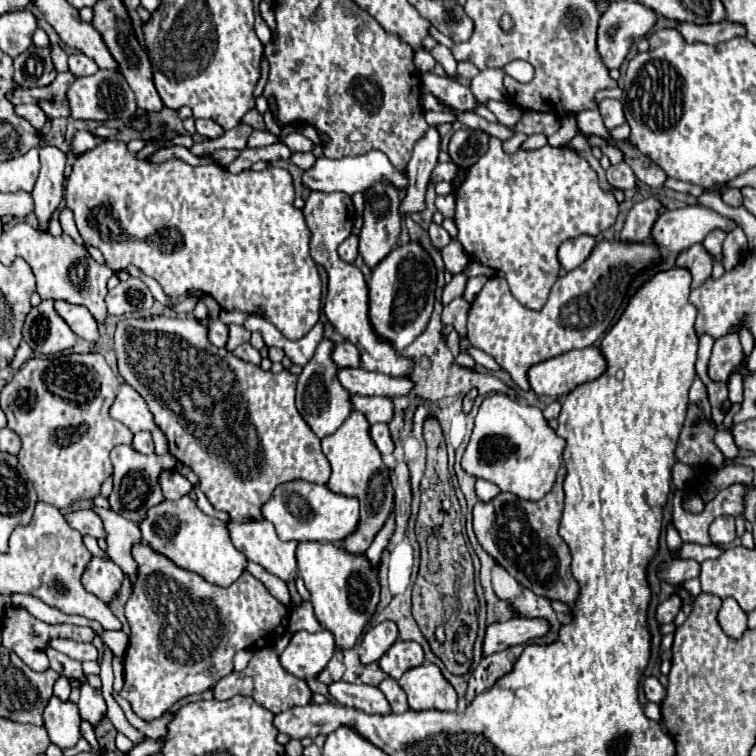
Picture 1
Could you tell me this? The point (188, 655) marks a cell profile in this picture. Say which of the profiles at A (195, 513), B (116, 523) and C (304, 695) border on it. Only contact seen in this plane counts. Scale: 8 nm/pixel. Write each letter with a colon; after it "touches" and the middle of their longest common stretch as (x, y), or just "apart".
A: touches (186, 568)
B: touches (133, 558)
C: touches (222, 678)

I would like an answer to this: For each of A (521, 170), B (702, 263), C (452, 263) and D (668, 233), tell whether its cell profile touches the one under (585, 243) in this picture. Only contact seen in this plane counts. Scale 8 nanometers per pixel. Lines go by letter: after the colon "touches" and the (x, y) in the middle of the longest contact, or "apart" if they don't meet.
A: touches (565, 240)
B: apart
C: apart
D: apart

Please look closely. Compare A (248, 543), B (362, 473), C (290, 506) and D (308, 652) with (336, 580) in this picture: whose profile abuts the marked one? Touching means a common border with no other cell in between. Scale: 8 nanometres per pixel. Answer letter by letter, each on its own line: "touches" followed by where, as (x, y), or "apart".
A: touches (296, 560)
B: touches (350, 552)
C: touches (320, 541)
D: touches (332, 634)

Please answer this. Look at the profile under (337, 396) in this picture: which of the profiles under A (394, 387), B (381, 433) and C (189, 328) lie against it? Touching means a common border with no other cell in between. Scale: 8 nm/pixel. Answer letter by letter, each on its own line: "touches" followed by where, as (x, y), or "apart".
A: touches (342, 384)
B: apart
C: touches (301, 414)

